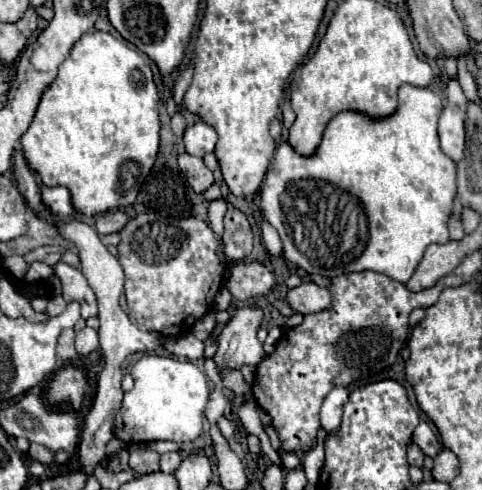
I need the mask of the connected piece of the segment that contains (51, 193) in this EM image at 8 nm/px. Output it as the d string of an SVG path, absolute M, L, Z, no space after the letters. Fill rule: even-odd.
M44 187L44 203L48 203L52 213L60 219L66 219L74 213L70 191L66 187Z

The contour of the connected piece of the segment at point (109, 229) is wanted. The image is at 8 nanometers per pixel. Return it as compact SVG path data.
M108 211L96 217L96 233L98 235L108 235L108 233L118 233L120 227L128 223L128 215L124 211Z

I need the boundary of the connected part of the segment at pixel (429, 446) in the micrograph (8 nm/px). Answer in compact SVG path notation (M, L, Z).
M420 421L420 425L418 425L416 431L414 431L412 441L414 441L426 455L430 455L430 457L436 457L438 451L440 451L440 443L438 443L436 435L432 433L432 429L428 427L426 421Z

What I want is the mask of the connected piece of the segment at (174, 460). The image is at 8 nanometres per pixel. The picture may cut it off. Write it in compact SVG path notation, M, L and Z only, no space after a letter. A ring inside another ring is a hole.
M164 453L164 455L160 455L160 471L174 473L176 467L180 465L180 461L182 461L180 453Z

